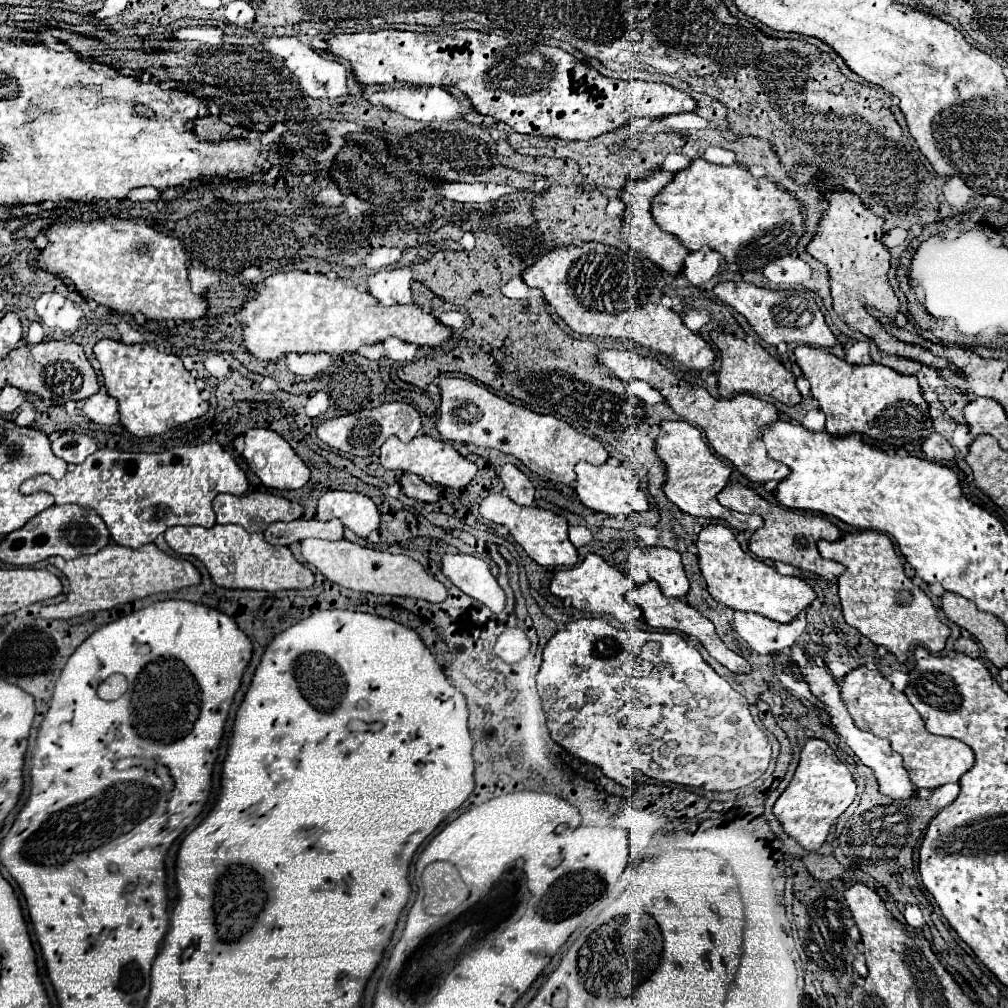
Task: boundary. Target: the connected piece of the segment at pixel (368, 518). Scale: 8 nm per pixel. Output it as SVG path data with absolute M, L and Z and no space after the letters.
M330 490L318 500L316 518L322 522L338 518L360 538L368 538L368 534L378 530L380 524L380 512L368 496L338 490Z

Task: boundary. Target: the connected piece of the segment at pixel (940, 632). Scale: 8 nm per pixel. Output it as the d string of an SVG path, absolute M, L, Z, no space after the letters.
M866 530L862 534L840 536L834 542L818 540L818 552L824 558L846 566L846 572L838 578L842 612L846 622L870 642L886 646L888 652L892 652L900 662L908 660L908 650L912 646L924 646L934 654L944 650L950 628L938 620L936 608L932 606L932 600L926 596L926 592L914 586L904 574L900 556L894 556L896 552L892 550L888 536Z

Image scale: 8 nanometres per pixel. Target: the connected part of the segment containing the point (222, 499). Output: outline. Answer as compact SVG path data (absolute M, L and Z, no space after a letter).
M250 492L242 496L218 494L214 498L218 524L238 524L248 532L264 532L272 522L292 522L302 516L302 506L270 492Z

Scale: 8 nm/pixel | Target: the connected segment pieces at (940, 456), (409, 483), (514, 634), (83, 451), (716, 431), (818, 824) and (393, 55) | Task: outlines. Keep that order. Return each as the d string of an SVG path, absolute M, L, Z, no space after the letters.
M930 434L924 444L922 444L922 452L926 454L928 460L934 462L946 462L946 460L954 460L954 448L950 446L950 442L940 436L940 434Z
M402 474L400 478L400 488L408 498L420 500L420 502L436 502L438 500L438 490L430 484L426 484L422 478L416 474Z
M510 628L504 634L498 636L498 642L494 646L494 652L500 660L514 664L518 660L522 660L530 650L530 640L526 638L524 630L520 628Z
M62 432L56 440L52 440L52 452L68 464L82 464L96 450L96 442L86 434Z
M604 348L598 352L598 360L602 366L612 370L612 374L616 378L620 378L622 382L626 382L626 378L628 380L636 378L636 380L644 380L650 386L654 386L664 396L666 404L678 416L682 416L686 422L698 424L698 428L704 430L708 444L720 456L728 458L748 480L752 480L752 482L768 482L768 480L780 482L788 474L788 468L782 462L776 462L768 456L768 452L764 450L762 436L760 436L760 428L778 420L778 410L770 402L758 400L750 394L736 394L732 398L714 398L704 388L676 378L676 374L668 372L668 368L662 366L658 360L644 358L634 352L626 352L626 350Z
M810 738L804 744L800 764L796 768L792 782L776 800L772 812L788 836L792 836L808 852L816 852L824 844L836 818L852 804L854 798L856 798L856 782L848 766L836 758L834 750L824 740Z
M380 30L362 34L338 34L328 40L330 52L350 60L354 76L360 84L424 84L424 86L454 86L460 90L474 106L478 114L492 116L498 122L508 124L520 134L530 136L550 136L562 140L590 140L604 132L616 130L630 118L644 116L668 116L680 112L694 112L696 102L668 84L656 82L634 82L634 80L614 80L604 78L588 64L576 60L562 48L542 46L524 42L524 36L504 38L498 34L486 34L476 30L456 30L450 34L432 32L402 32L402 30Z

